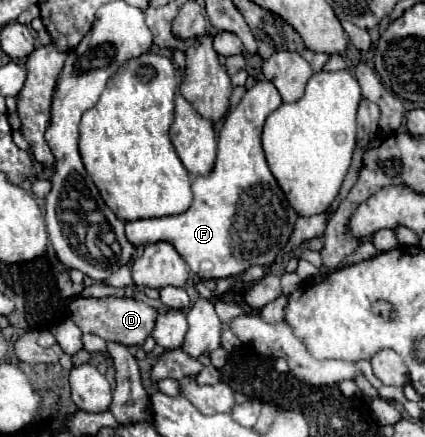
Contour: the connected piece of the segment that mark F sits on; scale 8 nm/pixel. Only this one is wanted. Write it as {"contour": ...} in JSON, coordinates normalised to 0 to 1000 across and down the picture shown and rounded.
{"contour":[[[614,183],[586,201],[562,243],[529,265],[496,398],[454,407],[454,467],[445,481],[416,494],[294,508],[304,554],[318,563],[379,549],[407,558],[449,622],[478,641],[544,636],[595,604],[638,604],[680,554],[704,499],[638,398],[614,339],[619,284],[661,238],[666,229],[638,188]]]}

